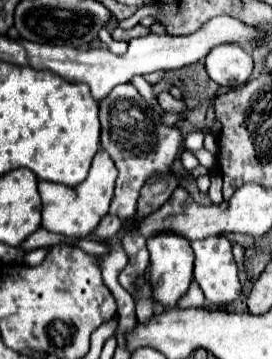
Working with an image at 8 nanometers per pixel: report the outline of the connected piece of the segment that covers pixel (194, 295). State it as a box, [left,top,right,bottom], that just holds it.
[178,281,206,309]

